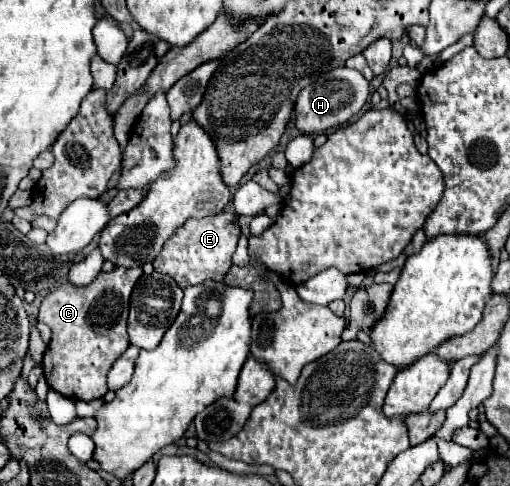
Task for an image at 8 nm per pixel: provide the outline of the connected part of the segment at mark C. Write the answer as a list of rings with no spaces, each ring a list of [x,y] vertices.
[[[116,266],[110,272],[100,272],[88,286],[58,286],[44,296],[38,320],[48,324],[52,340],[44,354],[44,378],[48,386],[70,400],[96,400],[108,392],[106,376],[114,360],[130,346],[126,332],[128,300],[134,284],[142,276],[142,268]]]

